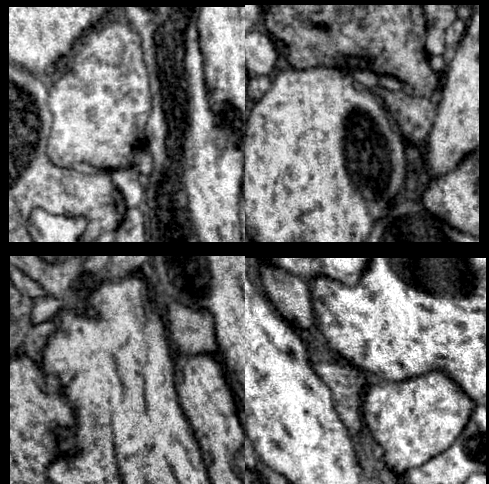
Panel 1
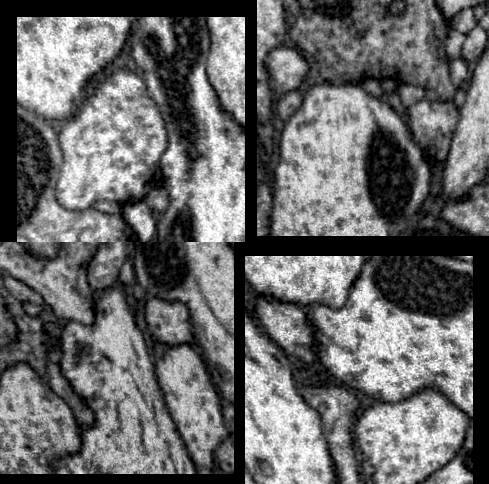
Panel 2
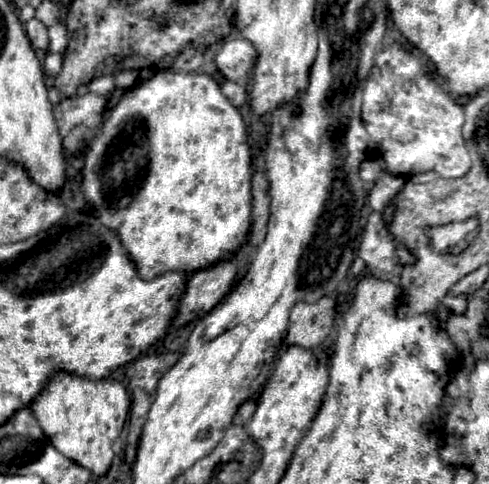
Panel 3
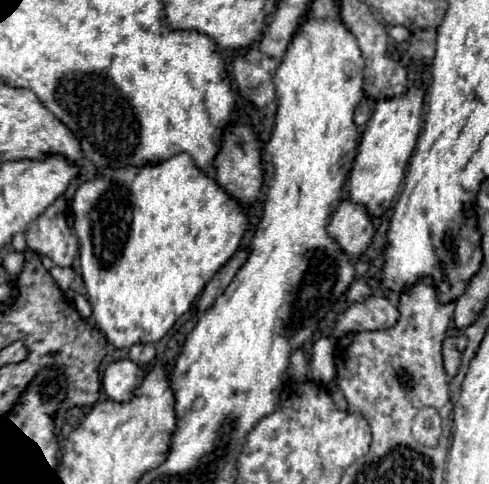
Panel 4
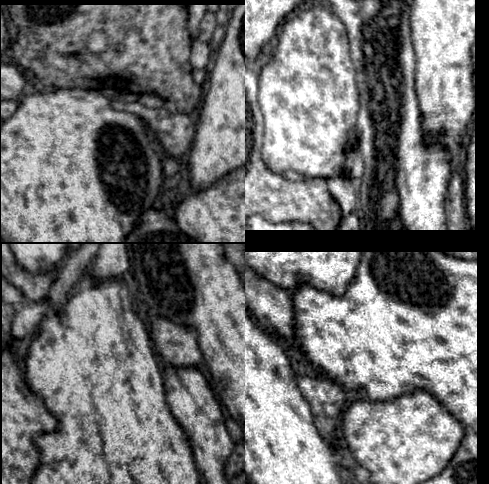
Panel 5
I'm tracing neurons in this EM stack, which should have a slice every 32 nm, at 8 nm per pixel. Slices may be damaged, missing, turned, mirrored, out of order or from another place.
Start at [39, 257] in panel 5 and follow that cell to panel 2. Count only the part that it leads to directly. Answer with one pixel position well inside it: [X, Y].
[42, 246]

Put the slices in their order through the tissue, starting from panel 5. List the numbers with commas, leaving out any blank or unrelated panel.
5, 1, 3, 2, 4

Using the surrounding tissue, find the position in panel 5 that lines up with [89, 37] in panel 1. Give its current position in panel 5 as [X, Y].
[292, 24]

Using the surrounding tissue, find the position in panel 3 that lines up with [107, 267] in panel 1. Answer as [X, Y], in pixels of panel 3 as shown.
[397, 263]

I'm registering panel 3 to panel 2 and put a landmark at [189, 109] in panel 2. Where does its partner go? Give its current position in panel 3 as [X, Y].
[335, 83]

